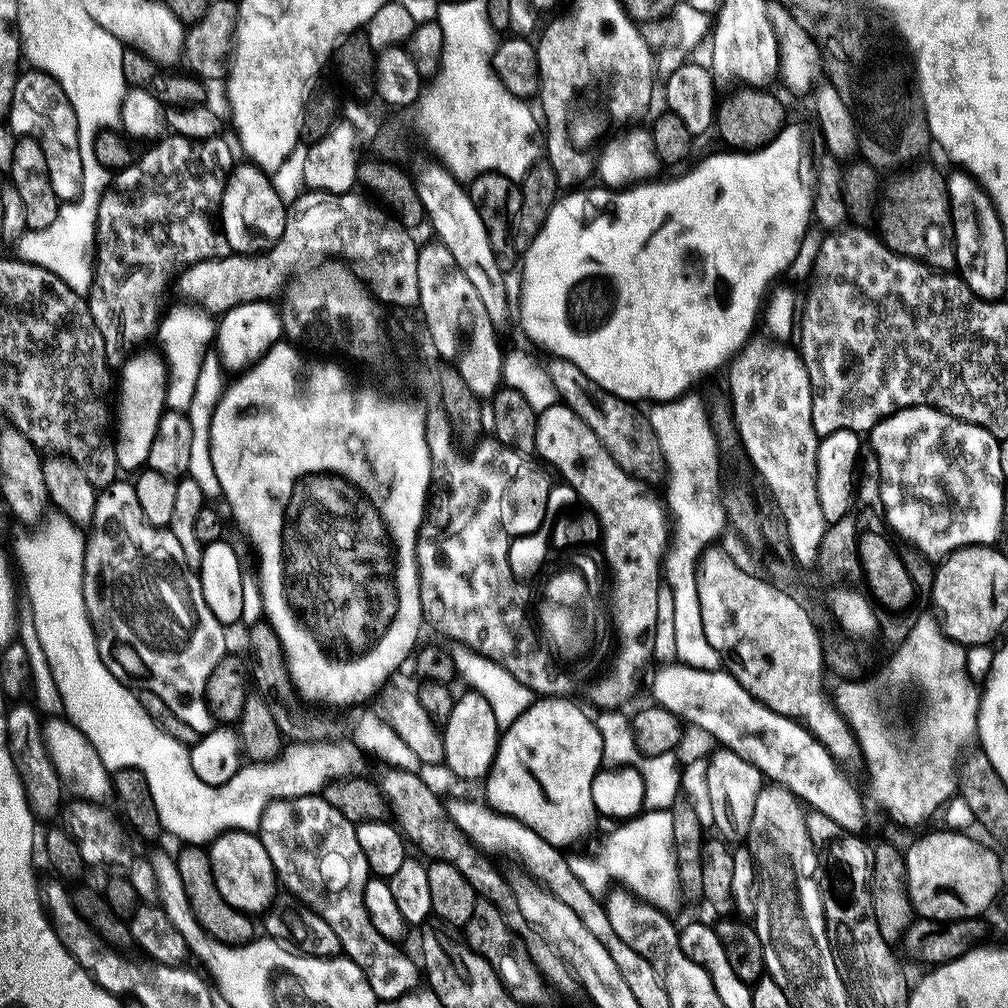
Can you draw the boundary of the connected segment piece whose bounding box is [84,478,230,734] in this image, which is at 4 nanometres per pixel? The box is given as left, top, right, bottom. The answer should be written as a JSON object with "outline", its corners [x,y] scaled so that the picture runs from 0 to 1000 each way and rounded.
{"outline":[[[116,474],[107,484],[98,485],[93,514],[83,542],[83,592],[91,624],[95,626],[97,647],[101,649],[101,657],[105,657],[113,673],[130,677],[136,684],[149,688],[157,688],[157,692],[161,692],[161,696],[165,696],[165,700],[169,700],[171,707],[181,712],[181,716],[192,720],[192,724],[196,727],[209,726],[212,721],[212,711],[206,703],[206,674],[212,669],[216,657],[220,657],[220,653],[228,647],[226,631],[222,628],[225,627],[223,620],[218,619],[216,613],[212,613],[212,609],[208,609],[208,601],[204,601],[204,593],[200,589],[198,572],[185,558],[185,550],[181,550],[181,542],[177,534],[173,534],[173,530],[166,523],[151,521],[146,516],[141,508],[140,499],[137,498],[137,490],[134,489],[134,479],[126,480],[123,476],[126,475]]]}

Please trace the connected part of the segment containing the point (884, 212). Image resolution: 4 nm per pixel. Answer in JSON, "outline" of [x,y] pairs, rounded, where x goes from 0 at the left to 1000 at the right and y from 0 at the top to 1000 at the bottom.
{"outline":[[[910,162],[894,170],[875,187],[871,198],[872,233],[881,230],[877,243],[890,250],[912,258],[923,266],[944,268],[948,265],[948,244],[944,240],[944,207],[940,205],[940,181],[938,172],[925,163]]]}

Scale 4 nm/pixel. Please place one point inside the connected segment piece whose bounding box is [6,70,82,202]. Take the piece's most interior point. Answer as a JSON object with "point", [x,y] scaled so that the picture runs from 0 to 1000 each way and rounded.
{"point":[41,109]}

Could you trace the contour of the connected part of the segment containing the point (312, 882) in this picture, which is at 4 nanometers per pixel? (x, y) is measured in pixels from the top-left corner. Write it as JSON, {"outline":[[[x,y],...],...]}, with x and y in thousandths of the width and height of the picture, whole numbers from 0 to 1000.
{"outline":[[[310,788],[313,790],[294,790],[291,794],[281,794],[281,792],[275,792],[267,795],[262,805],[258,807],[258,813],[256,814],[256,828],[260,839],[264,839],[264,847],[268,847],[268,855],[272,859],[274,864],[274,872],[286,885],[291,885],[295,889],[293,892],[297,894],[303,901],[310,902],[319,911],[323,911],[323,915],[327,915],[328,921],[331,923],[331,927],[335,927],[335,935],[337,936],[337,943],[340,947],[347,949],[353,957],[361,964],[361,969],[367,974],[367,978],[371,982],[374,993],[380,994],[383,992],[394,992],[399,990],[403,986],[414,983],[419,976],[419,960],[416,955],[413,956],[404,948],[403,945],[397,941],[390,934],[379,931],[379,927],[375,927],[375,923],[371,923],[371,919],[367,915],[367,911],[363,907],[363,899],[361,898],[361,880],[364,879],[367,866],[365,864],[365,856],[363,855],[363,847],[359,847],[359,839],[355,839],[355,827],[353,826],[353,818],[349,817],[339,808],[335,808],[335,804],[331,804],[331,800],[327,800],[327,796],[323,796],[320,789]]]}

